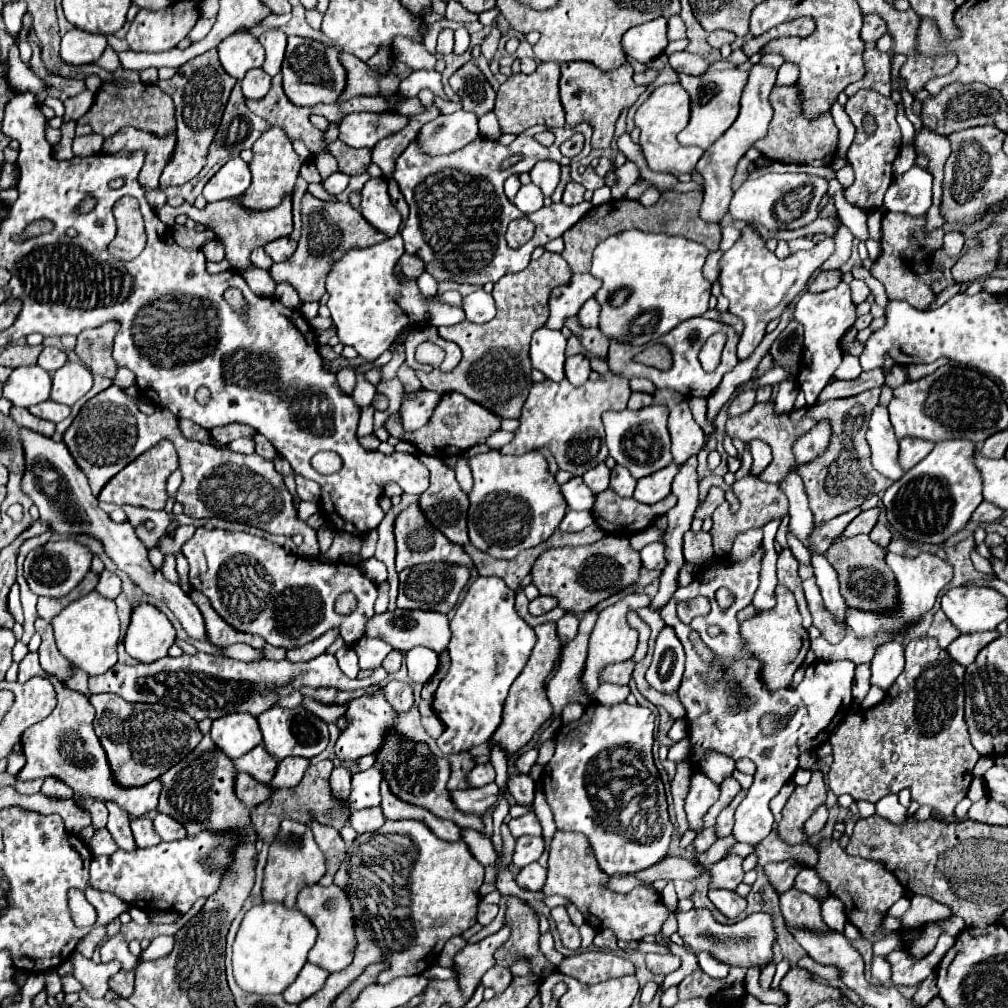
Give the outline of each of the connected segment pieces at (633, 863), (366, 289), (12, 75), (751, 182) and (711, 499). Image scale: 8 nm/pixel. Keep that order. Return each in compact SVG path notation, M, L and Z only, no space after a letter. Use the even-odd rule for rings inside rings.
M589 703L581 719L561 725L557 731L555 755L541 775L557 829L587 835L597 863L607 875L635 873L667 855L673 825L651 753L653 723L655 715L647 707Z
M395 235L383 243L377 243L375 247L365 247L365 249L357 249L357 251L349 251L341 261L337 261L327 277L327 299L326 306L331 311L331 319L337 325L337 335L341 339L343 345L351 345L355 347L355 351L359 356L374 361L389 349L389 345L395 341L399 329L403 329L405 325L455 325L459 321L465 319L463 309L459 307L449 307L449 305L441 305L441 303L425 303L427 299L419 293L415 279L405 279L403 285L397 283L395 279L395 263L401 257L403 251L403 239L401 235Z
M11 45L9 47L9 71L7 71L7 81L13 89L17 91L31 91L31 93L41 93L43 89L49 89L49 85L37 77L27 65L23 65L23 61L19 59L19 47Z
M767 173L759 179L747 179L733 195L733 201L731 201L731 217L733 219L741 219L745 223L759 223L763 225L765 229L801 229L805 225L809 225L811 221L815 221L819 217L819 211L817 211L817 205L819 205L819 199L823 197L823 193L827 191L827 181L821 179L821 177L813 177L813 175L805 175L805 173ZM801 185L811 185L813 187L813 199L809 203L809 209L807 213L803 213L799 219L793 219L791 223L783 223L775 217L773 213L773 205L789 191L793 191L795 187L801 187Z
M711 487L711 489L709 489L709 495L707 495L707 499L705 499L705 503L703 503L703 507L697 509L695 517L701 517L701 519L703 519L703 517L711 515L713 509L715 509L723 499L725 499L723 489L719 489L719 487Z

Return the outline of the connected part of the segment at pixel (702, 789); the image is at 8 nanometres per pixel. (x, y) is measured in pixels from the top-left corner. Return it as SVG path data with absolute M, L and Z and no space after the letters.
M695 771L691 775L689 793L685 799L685 813L693 831L701 829L703 815L717 801L717 797L719 797L719 785L715 785L707 775Z

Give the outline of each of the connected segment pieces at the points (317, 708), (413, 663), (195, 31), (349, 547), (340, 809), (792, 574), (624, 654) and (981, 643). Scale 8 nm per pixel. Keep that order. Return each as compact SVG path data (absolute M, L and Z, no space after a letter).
M303 699L303 705L313 711L315 715L319 715L323 721L327 723L335 723L339 717L343 717L343 709L347 709L345 705L337 705L337 707L331 707L331 705L319 705L317 701L311 701L311 699Z
M415 647L415 649L407 651L405 663L409 669L409 679L413 683L425 685L437 671L437 653L427 647Z
M199 17L199 21L193 25L193 29L189 31L189 39L195 43L195 41L201 41L209 31L211 31L211 27L213 27L216 18L213 17L211 19L203 19L203 17Z
M337 531L335 539L333 539L333 545L321 557L325 561L337 561L337 557L343 555L343 553L359 553L359 551L361 551L361 537L345 533L345 531Z
M329 759L319 761L317 765L307 767L305 777L301 779L301 783L297 787L273 789L267 801L263 801L251 809L251 823L257 831L257 835L261 839L275 837L275 831L279 831L279 823L285 819L285 815L287 815L287 819L295 819L295 821L303 821L303 823L319 821L325 825L333 825L335 829L341 829L347 823L349 809L347 809L347 805L341 805L331 797L331 789L329 789L331 771L333 771L333 763Z
M781 549L779 559L777 559L779 585L785 585L787 589L793 591L793 595L797 599L797 605L799 605L799 613L803 615L803 627L809 629L811 627L811 615L809 615L807 603L805 603L805 595L803 595L803 587L801 587L801 579L799 579L797 567L799 567L799 563L797 563L795 555L791 553L791 549Z
M627 595L623 597L623 601L607 607L599 613L599 619L593 627L593 633L591 633L591 639L589 639L589 655L587 655L587 667L585 667L585 673L581 677L581 683L583 683L583 691L589 696L593 697L595 689L599 687L599 677L601 677L601 671L611 665L611 663L619 663L619 661L627 661L633 657L635 649L637 649L637 631L631 629L627 625L627 619L625 619L625 613L627 611L633 611L633 609L641 609L641 607L649 607L651 599L647 595Z
M997 631L959 635L959 639L955 639L955 641L947 647L947 653L949 653L957 663L961 663L963 667L967 667L967 665L971 665L971 663L975 661L977 653L979 653L987 643L991 643L995 637L999 637Z

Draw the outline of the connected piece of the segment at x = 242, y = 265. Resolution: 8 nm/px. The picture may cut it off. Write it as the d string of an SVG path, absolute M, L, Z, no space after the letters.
M287 195L283 199L283 203L275 209L263 211L263 213L251 213L247 209L243 209L235 199L225 199L225 201L217 201L217 203L209 203L205 209L195 209L191 203L183 203L178 207L172 207L166 204L158 213L159 219L168 227L174 225L174 220L178 215L187 215L199 223L203 223L209 229L215 229L215 233L219 233L223 245L225 245L225 253L227 253L227 261L231 265L231 269L243 273L251 267L251 251L267 245L275 239L287 237L293 231L293 221L291 221L291 195Z

